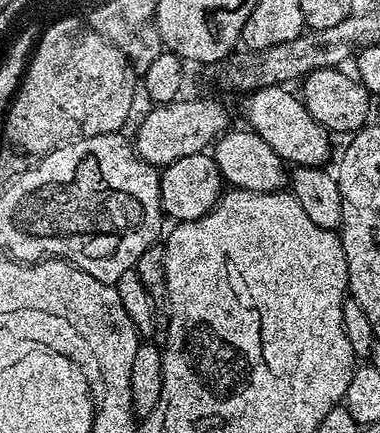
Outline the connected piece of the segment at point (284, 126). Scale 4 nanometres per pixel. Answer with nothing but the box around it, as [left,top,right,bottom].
[243,85,332,166]

